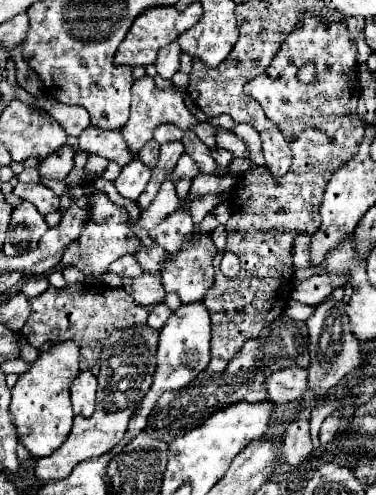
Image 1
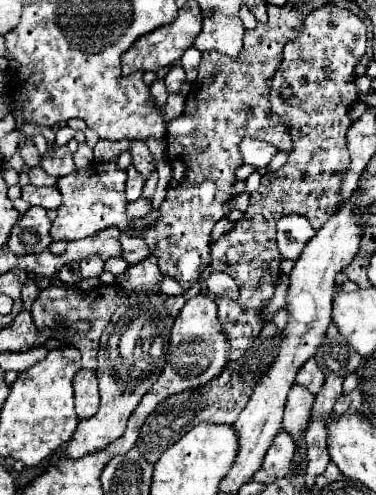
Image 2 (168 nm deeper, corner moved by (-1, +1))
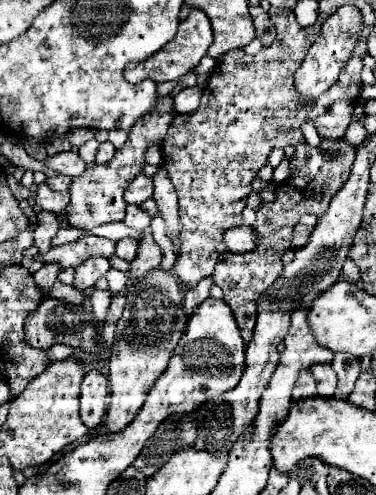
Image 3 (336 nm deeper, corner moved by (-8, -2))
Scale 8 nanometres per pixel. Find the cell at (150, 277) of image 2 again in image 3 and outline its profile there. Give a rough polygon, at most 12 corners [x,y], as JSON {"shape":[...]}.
{"shape":[[146,227],[138,253],[130,261],[128,277],[140,279],[156,269],[164,253]]}

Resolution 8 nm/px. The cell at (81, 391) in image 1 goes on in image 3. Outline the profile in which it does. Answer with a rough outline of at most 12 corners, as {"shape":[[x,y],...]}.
{"shape":[[88,371],[82,381],[80,419],[94,429],[108,411],[108,379]]}

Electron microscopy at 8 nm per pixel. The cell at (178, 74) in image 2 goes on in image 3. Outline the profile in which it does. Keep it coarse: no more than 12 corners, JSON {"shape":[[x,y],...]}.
{"shape":[[186,87],[174,95],[174,109],[192,115],[200,105],[202,89]]}

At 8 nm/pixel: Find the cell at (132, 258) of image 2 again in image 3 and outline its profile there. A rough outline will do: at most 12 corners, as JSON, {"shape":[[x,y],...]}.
{"shape":[[136,239],[116,243],[116,255],[130,261],[136,257]]}

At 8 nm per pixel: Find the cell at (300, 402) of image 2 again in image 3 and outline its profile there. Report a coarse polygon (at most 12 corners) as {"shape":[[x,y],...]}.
{"shape":[[310,371],[298,375],[292,399],[316,395],[316,381]]}

